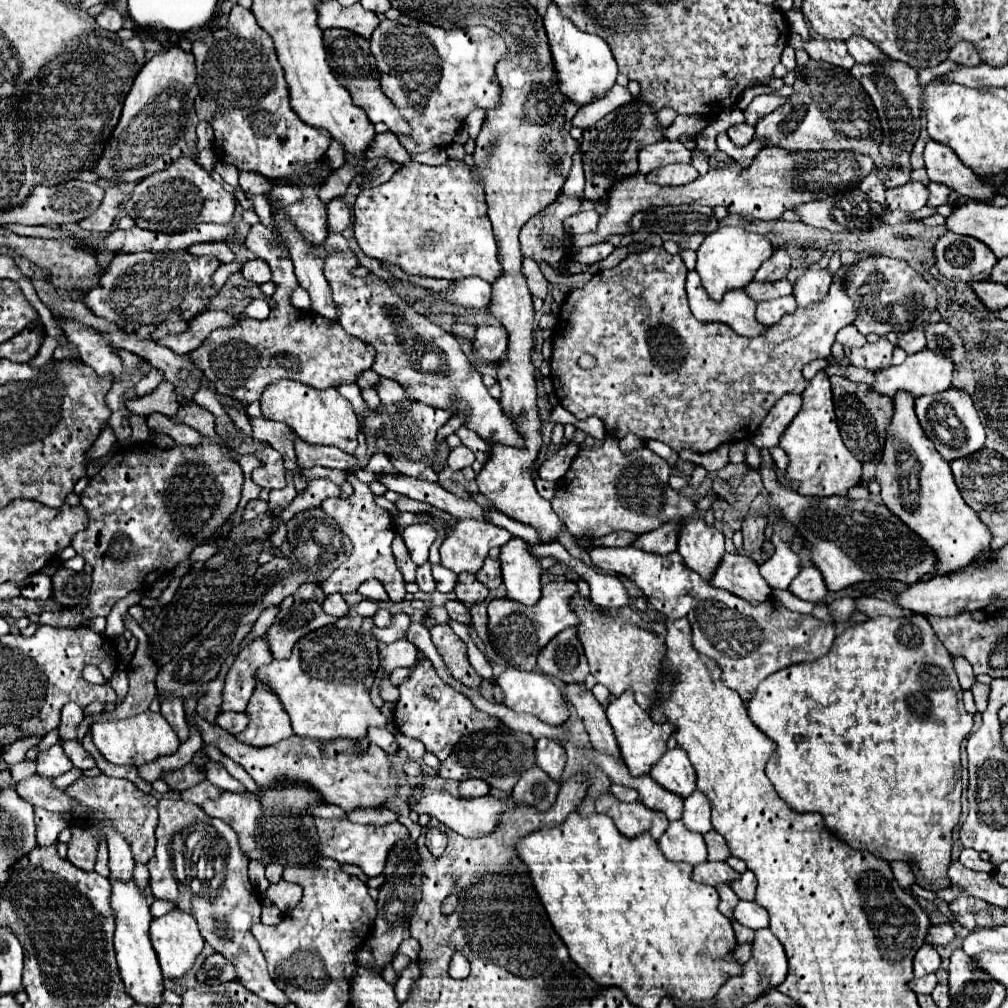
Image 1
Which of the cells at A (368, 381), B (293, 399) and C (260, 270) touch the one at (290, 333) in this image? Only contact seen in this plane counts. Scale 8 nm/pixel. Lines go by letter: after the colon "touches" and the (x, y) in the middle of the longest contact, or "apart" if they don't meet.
A: touches (360, 372)
B: touches (296, 381)
C: touches (268, 265)

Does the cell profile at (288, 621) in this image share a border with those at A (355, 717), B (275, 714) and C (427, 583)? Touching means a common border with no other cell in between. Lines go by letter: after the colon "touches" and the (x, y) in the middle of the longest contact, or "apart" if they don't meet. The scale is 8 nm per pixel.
A: touches (304, 636)
B: apart
C: apart

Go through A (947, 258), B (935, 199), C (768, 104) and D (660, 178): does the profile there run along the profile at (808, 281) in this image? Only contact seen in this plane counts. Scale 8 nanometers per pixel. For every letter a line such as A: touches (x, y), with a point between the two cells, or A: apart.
A: apart
B: apart
C: apart
D: apart

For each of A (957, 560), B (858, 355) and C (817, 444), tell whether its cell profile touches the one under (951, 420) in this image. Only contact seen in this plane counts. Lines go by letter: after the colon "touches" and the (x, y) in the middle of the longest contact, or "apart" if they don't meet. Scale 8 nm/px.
A: touches (927, 435)
B: apart
C: apart

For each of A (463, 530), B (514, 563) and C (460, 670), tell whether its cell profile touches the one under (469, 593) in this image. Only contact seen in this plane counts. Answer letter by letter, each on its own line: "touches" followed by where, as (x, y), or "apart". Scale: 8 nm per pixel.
A: touches (467, 572)
B: apart
C: apart

